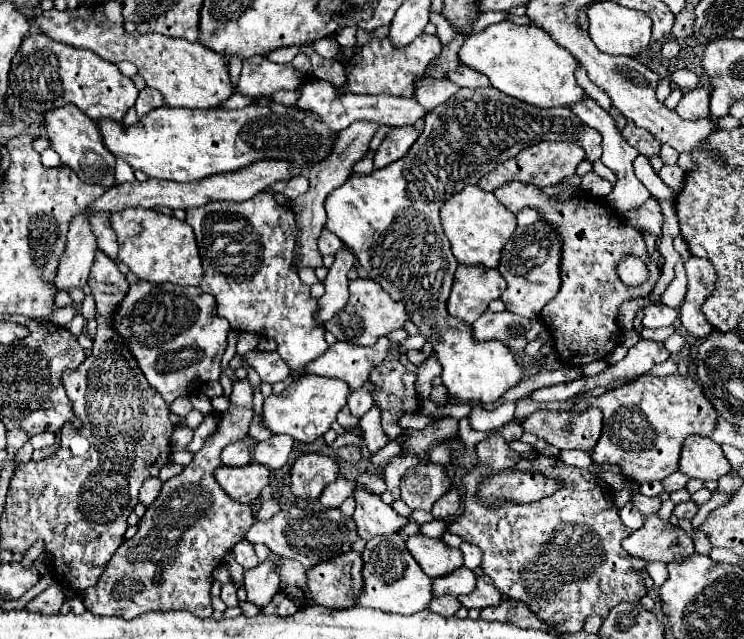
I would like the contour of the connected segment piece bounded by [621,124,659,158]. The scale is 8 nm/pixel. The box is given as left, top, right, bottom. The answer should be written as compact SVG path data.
M627 124L623 130L621 130L623 138L643 156L651 158L651 156L657 156L659 154L659 142L655 140L655 136L639 126L633 126L633 124Z

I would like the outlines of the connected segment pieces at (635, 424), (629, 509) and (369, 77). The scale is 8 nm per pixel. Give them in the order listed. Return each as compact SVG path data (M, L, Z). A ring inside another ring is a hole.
M639 376L633 384L605 392L599 398L585 398L581 406L597 406L603 412L603 432L593 448L595 464L619 466L621 476L645 484L663 480L677 470L679 454L687 436L711 436L719 414L691 376Z
M633 498L619 510L619 516L623 520L623 524L629 528L629 530L637 530L645 524L645 516L633 506Z
M421 34L411 44L403 48L393 48L389 40L369 40L349 62L345 62L347 84L339 88L339 92L355 92L355 94L389 94L389 96L413 96L413 80L425 74L429 64L441 52L439 36Z

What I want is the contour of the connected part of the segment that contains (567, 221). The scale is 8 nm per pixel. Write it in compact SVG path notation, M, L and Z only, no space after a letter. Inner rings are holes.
M507 182L493 192L511 212L523 208L537 210L543 224L551 226L561 240L561 290L541 310L541 324L551 332L555 340L555 354L563 366L583 366L605 358L621 342L619 308L627 300L639 300L651 294L659 280L659 266L647 252L647 244L633 226L629 226L611 206L607 198L595 198L589 194L575 194L567 200L557 200L545 194L535 184ZM625 254L637 254L647 262L649 280L643 286L629 288L615 274L619 258Z

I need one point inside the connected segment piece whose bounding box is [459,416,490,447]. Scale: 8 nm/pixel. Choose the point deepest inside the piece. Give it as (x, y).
(466, 433)

